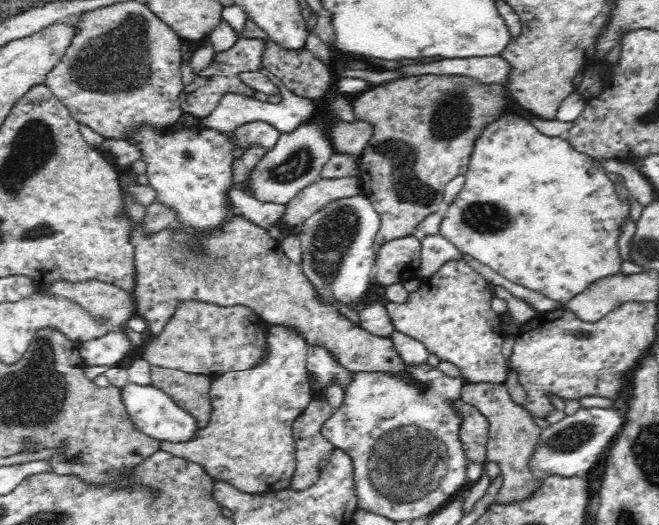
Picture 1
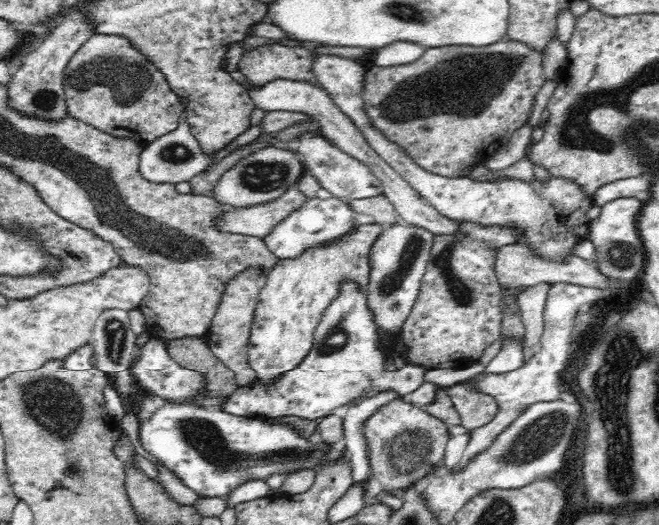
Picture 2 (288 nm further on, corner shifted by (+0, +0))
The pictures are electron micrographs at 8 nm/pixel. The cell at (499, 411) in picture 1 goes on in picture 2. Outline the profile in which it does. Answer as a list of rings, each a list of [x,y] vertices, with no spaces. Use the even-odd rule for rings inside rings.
[[[466,382],[450,386],[446,390],[446,394],[450,396],[450,400],[460,416],[460,424],[466,426],[470,432],[488,424],[498,412],[498,404],[492,396],[482,394],[482,392],[472,394],[472,386]]]

